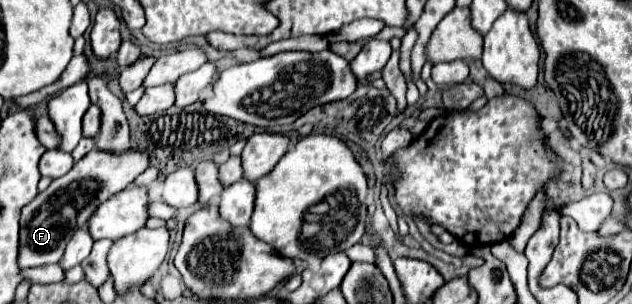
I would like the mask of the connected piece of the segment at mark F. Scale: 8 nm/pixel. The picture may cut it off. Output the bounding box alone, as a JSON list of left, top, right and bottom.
[18,148,150,268]

